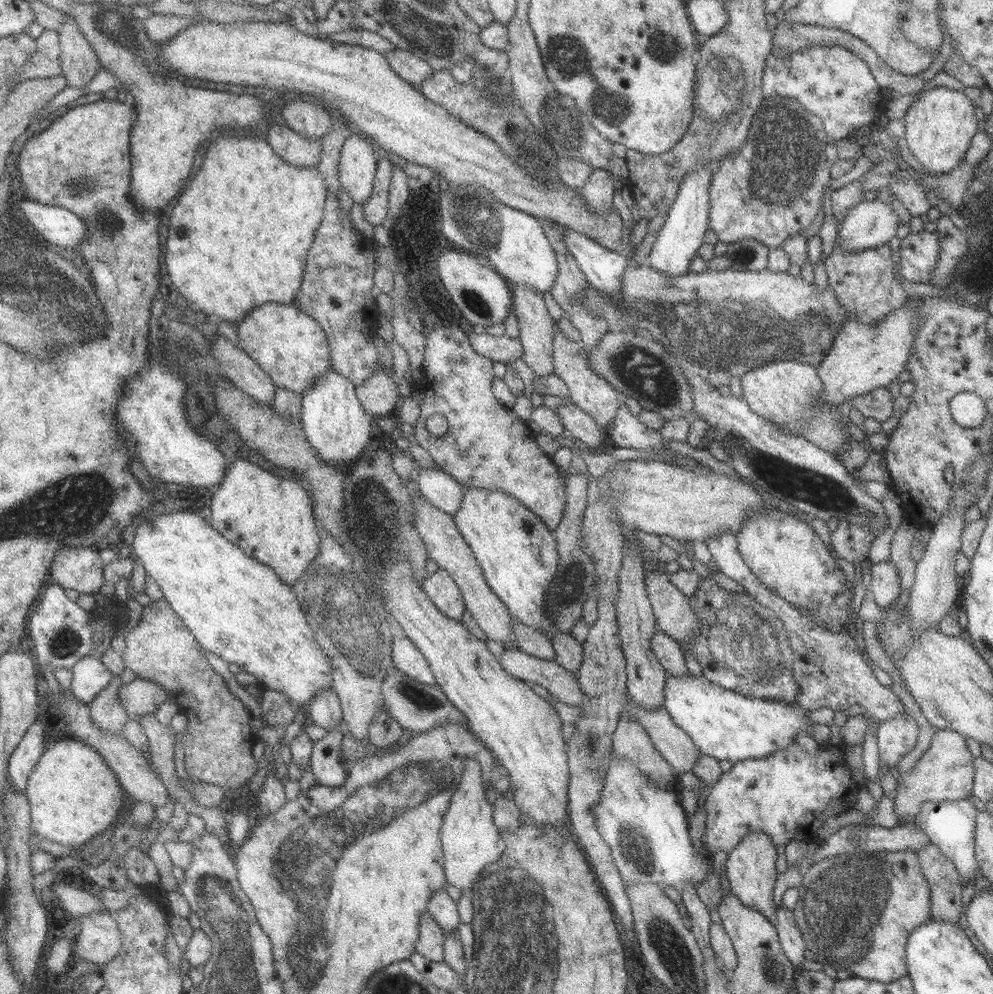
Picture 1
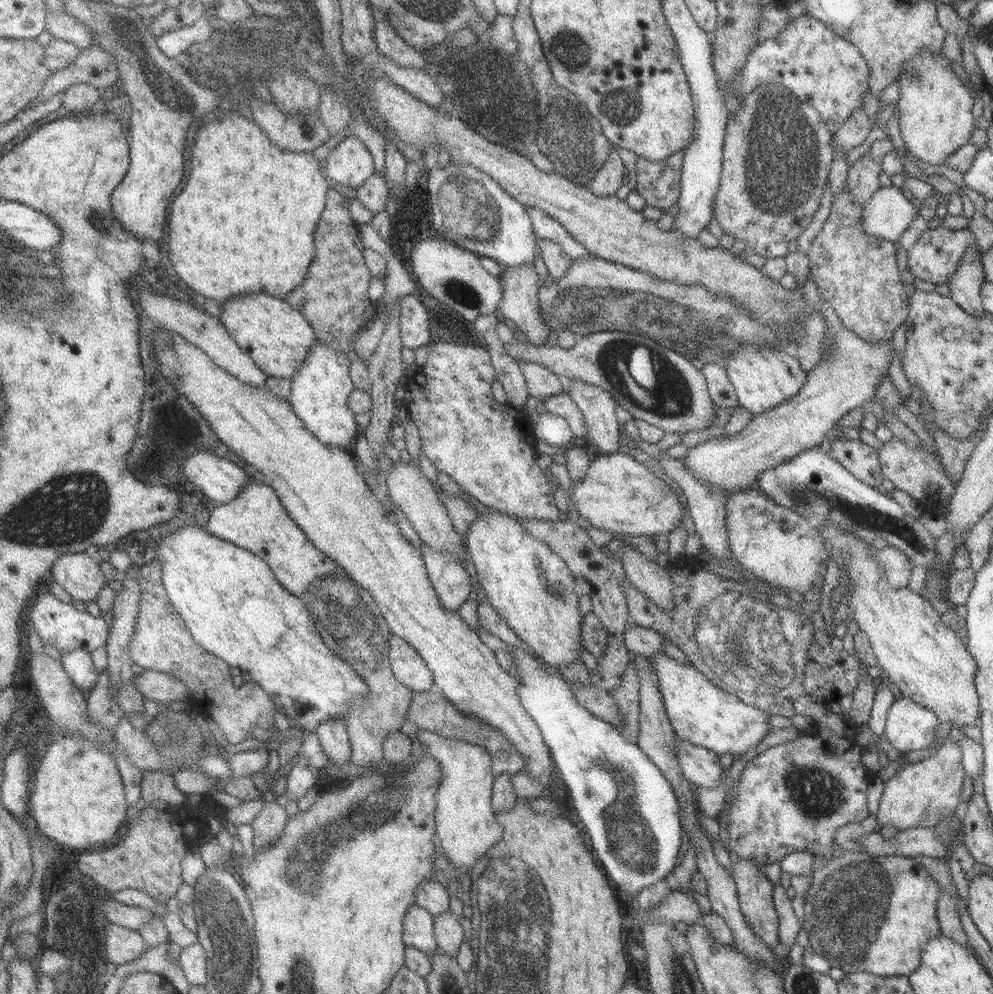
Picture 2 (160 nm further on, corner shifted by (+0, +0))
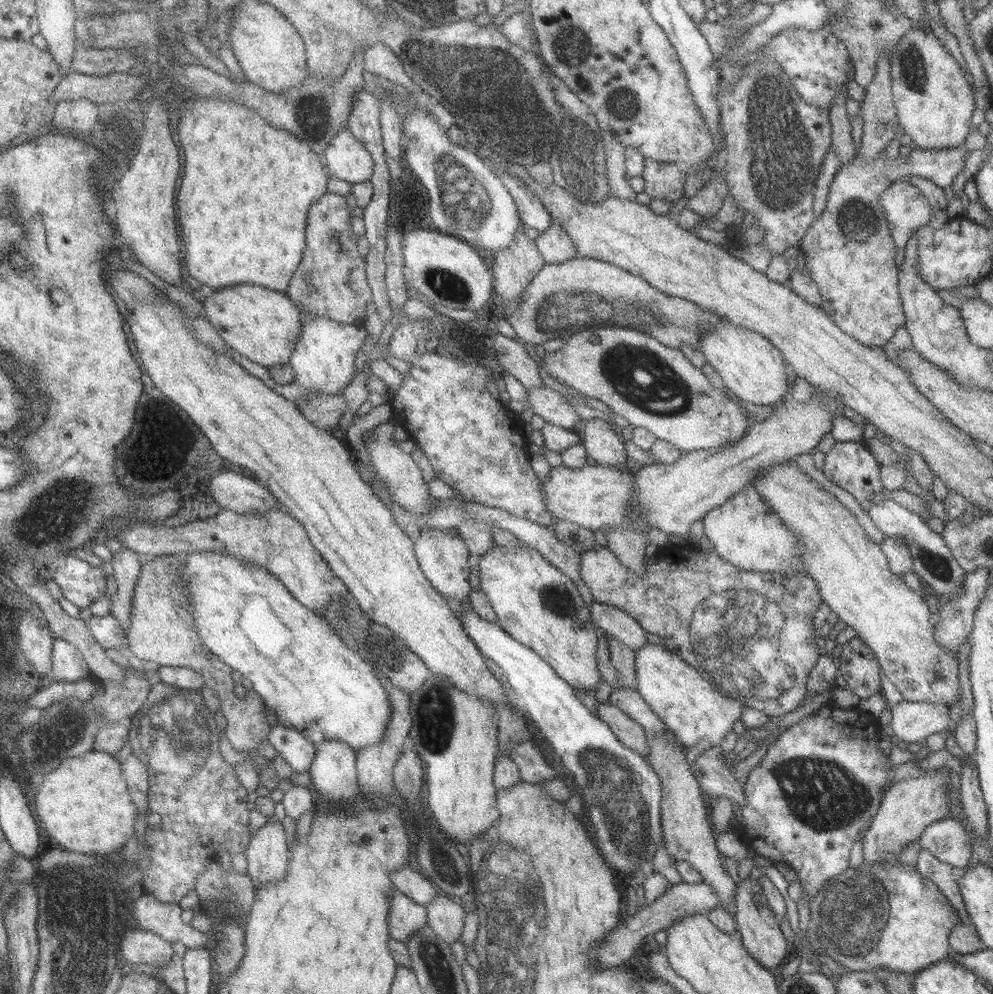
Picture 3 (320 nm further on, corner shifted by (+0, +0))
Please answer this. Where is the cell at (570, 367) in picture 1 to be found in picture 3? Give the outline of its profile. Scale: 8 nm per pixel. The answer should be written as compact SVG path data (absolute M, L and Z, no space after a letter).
M599 418L587 420L582 440L591 463L626 466L627 454L623 439L611 422Z

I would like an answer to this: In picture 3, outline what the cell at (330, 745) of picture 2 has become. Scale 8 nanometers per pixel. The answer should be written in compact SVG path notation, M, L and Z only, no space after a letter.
M326 741L318 748L318 758L307 779L326 802L352 804L360 793L356 756L342 741Z

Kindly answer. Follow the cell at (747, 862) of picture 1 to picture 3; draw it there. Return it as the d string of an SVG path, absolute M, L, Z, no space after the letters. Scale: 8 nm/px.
M748 878L738 884L736 898L737 913L735 921L739 940L745 946L748 954L757 960L764 968L771 969L780 966L785 958L788 958L789 942L784 937L780 924L774 917L773 910L768 904L768 899L763 893L762 887L757 883L758 880Z

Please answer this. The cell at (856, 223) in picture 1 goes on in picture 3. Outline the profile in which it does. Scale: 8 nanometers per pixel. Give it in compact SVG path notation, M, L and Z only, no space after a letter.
M907 178L900 179L894 184L891 184L883 194L881 194L881 205L882 208L885 208L885 217L891 228L891 235L895 240L897 249L906 247L908 238L921 226L928 225L930 216L932 216L934 212L926 195Z

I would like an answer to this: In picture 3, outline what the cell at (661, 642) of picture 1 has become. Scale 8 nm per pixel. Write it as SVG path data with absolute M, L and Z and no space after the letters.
M593 600L588 605L592 621L603 630L606 630L608 635L621 640L634 652L648 643L645 639L648 632L626 611L597 600Z

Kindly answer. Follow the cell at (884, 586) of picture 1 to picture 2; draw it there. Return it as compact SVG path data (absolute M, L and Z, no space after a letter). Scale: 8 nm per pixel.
M886 545L876 551L879 563L884 567L889 583L894 588L904 588L910 582L913 564L906 553L899 548Z

